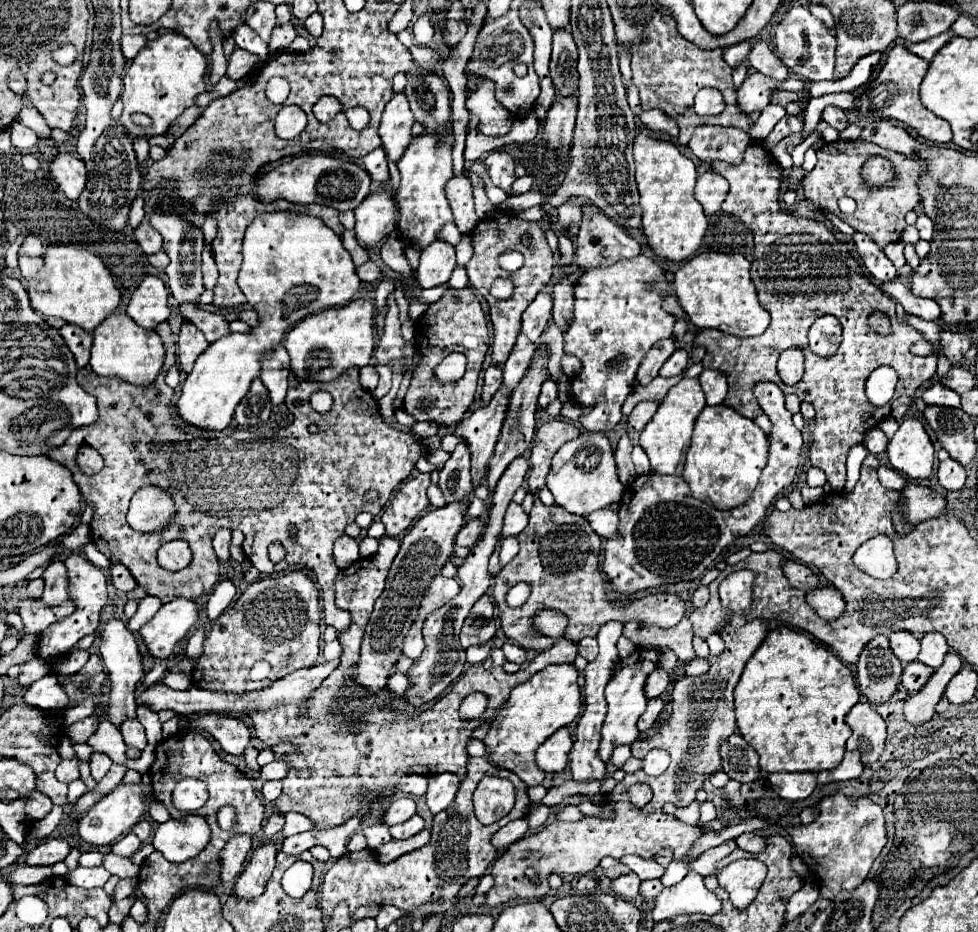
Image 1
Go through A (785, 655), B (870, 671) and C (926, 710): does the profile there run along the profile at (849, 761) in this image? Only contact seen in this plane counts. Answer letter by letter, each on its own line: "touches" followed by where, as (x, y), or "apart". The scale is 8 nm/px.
A: touches (836, 766)
B: apart
C: apart

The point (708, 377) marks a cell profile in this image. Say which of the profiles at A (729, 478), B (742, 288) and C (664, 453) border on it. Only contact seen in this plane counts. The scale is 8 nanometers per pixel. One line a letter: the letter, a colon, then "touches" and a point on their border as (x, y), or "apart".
A: touches (714, 405)
B: apart
C: touches (702, 391)

